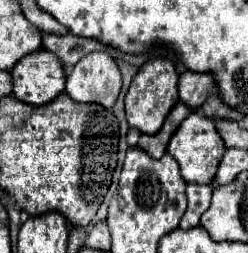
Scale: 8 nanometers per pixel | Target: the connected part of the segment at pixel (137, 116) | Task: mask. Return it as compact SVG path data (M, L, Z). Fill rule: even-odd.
M156 57L152 61L144 63L130 85L124 103L126 103L128 125L138 129L140 133L156 135L160 131L166 115L170 113L170 109L178 103L178 73L174 69L174 63L166 57Z

